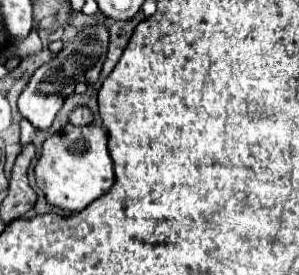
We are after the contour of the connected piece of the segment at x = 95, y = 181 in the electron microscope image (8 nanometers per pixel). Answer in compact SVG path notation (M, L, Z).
M68 123L60 133L44 141L34 175L38 189L46 195L50 205L64 209L66 213L80 213L92 201L102 197L114 183L114 169L108 155L104 129L98 125L74 127Z

